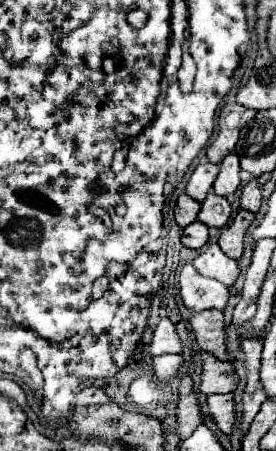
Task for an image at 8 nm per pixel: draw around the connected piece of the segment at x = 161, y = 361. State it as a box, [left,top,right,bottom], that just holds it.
[152,355,184,379]

